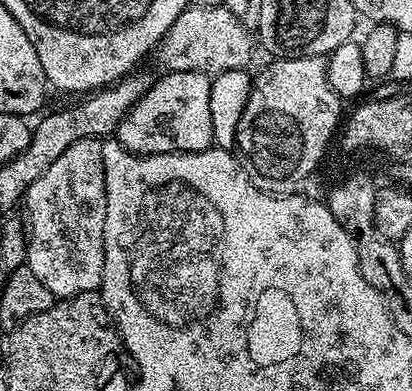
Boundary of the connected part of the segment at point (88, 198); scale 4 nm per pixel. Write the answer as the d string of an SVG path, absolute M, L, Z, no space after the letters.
M98 139L74 141L34 185L22 200L22 207L28 210L26 234L28 236L28 257L26 265L50 289L54 297L69 299L72 295L99 292L104 276L104 226L106 225L106 177L102 165L102 143Z

